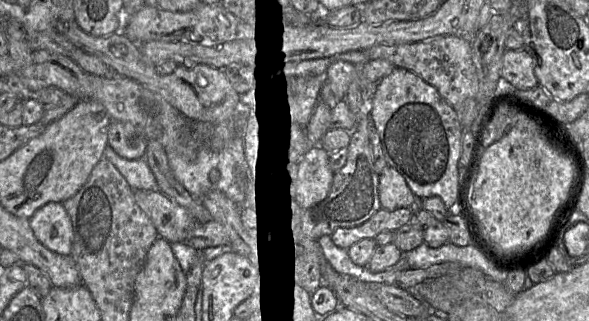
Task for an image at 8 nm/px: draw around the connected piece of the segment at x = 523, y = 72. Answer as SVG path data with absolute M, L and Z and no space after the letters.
M526 48L505 50L502 58L503 84L516 89L530 89L539 85L535 75L535 59Z

